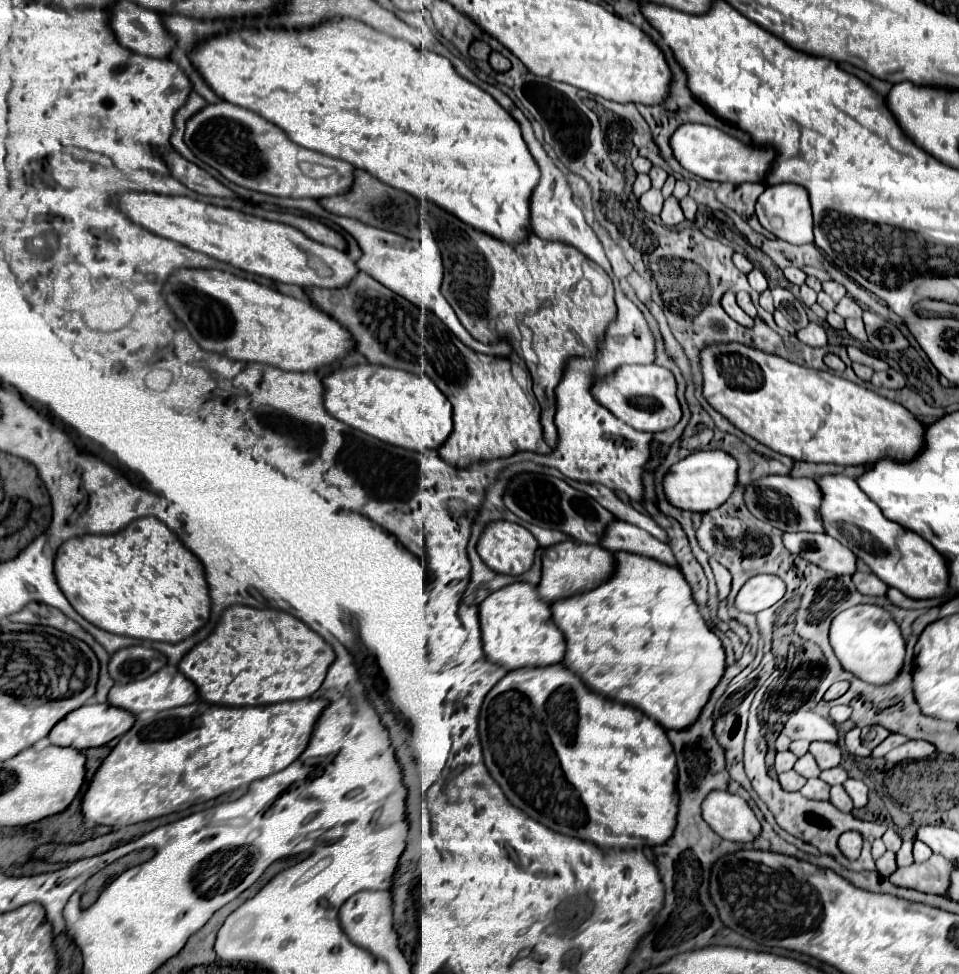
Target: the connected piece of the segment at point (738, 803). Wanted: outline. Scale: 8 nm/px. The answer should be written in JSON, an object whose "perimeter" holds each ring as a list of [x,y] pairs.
{"perimeter":[[[712,791],[702,803],[702,819],[722,839],[748,843],[758,839],[760,823],[748,803],[728,791]]]}

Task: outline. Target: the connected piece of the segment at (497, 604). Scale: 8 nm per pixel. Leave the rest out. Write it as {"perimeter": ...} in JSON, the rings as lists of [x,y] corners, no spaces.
{"perimeter":[[[512,583],[490,595],[480,605],[480,629],[486,659],[506,667],[508,671],[564,661],[564,635],[562,631],[558,631],[550,607],[546,607],[546,603],[538,597],[538,589],[534,585]]]}

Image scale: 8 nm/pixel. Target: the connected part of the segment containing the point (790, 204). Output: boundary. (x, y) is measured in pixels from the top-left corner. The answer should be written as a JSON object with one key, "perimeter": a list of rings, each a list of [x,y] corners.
{"perimeter":[[[794,183],[768,185],[756,203],[756,215],[758,215],[764,229],[768,229],[772,235],[776,235],[778,239],[782,239],[786,243],[804,245],[804,243],[814,241],[810,199],[808,199],[808,191],[802,185],[794,185]]]}

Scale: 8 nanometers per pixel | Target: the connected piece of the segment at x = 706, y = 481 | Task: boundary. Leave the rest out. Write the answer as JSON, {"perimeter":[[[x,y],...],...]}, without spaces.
{"perimeter":[[[696,451],[688,455],[686,459],[678,461],[674,467],[670,467],[666,479],[664,479],[664,491],[672,505],[678,509],[694,511],[694,513],[706,513],[722,503],[732,495],[736,487],[738,477],[738,461],[726,453],[726,451]]]}

